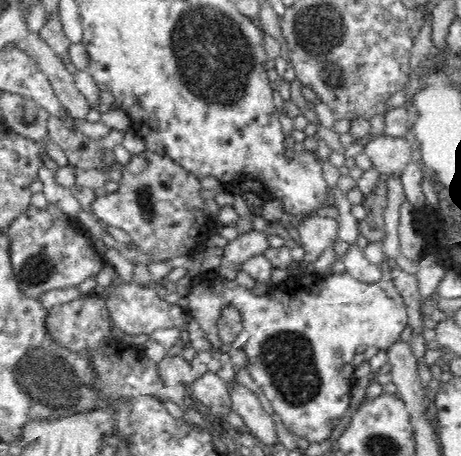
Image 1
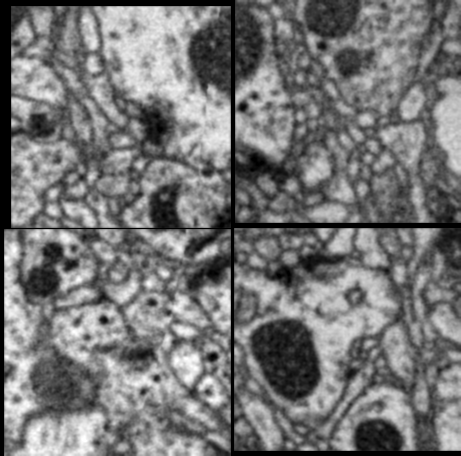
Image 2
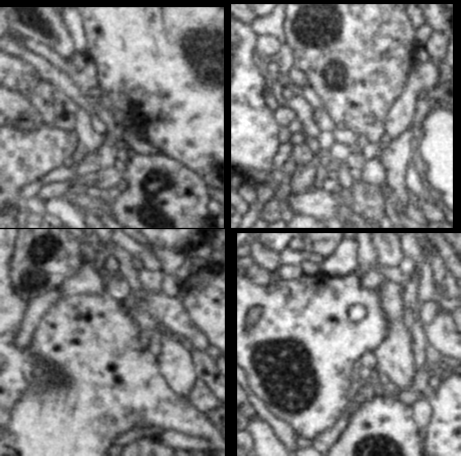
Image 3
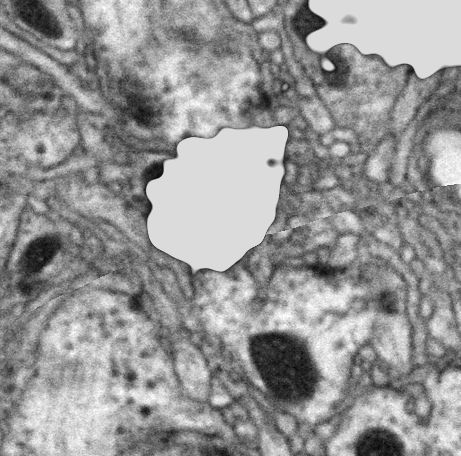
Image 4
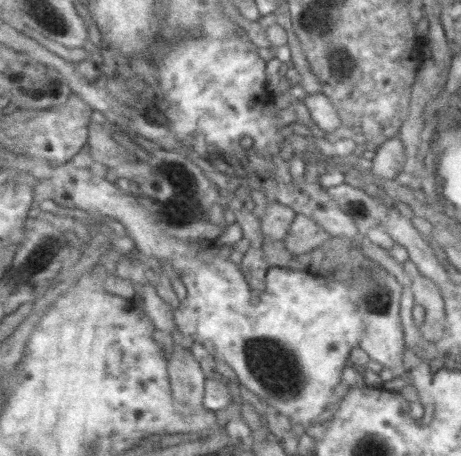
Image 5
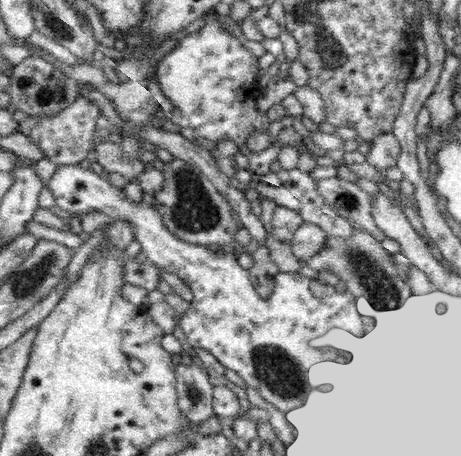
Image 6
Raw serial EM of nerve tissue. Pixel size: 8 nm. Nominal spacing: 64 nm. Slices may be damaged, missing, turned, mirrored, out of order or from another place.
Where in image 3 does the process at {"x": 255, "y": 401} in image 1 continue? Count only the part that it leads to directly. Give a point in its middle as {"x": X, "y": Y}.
{"x": 273, "y": 455}

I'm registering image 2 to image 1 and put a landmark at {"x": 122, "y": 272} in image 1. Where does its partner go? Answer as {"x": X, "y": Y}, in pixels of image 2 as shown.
{"x": 132, "y": 276}

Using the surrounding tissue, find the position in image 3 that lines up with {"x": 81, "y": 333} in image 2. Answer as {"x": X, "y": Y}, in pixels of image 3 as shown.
{"x": 73, "y": 326}

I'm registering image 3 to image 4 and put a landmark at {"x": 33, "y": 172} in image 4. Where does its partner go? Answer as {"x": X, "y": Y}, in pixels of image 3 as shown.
{"x": 33, "y": 177}

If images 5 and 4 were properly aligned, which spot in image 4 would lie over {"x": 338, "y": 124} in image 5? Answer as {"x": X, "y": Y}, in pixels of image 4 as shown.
{"x": 331, "y": 126}

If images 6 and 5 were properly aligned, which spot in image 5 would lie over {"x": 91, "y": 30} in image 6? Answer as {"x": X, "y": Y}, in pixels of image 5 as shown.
{"x": 98, "y": 36}

